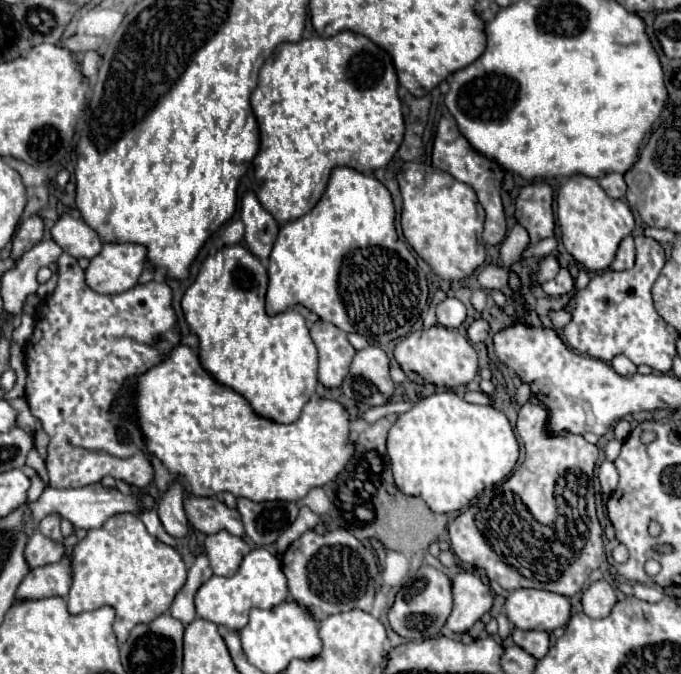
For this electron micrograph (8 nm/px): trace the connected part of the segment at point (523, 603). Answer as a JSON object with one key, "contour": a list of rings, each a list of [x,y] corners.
{"contour":[[[516,589],[506,597],[508,621],[522,631],[554,631],[570,619],[570,601],[542,589]]]}

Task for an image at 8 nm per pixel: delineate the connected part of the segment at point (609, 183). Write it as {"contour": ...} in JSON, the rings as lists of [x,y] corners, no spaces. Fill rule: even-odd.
{"contour":[[[608,173],[598,183],[606,191],[606,195],[610,195],[612,199],[624,199],[626,183],[624,183],[624,177],[620,173]]]}

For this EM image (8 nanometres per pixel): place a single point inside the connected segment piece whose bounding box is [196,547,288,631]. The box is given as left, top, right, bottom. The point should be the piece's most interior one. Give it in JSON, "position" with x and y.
{"position":[226,601]}

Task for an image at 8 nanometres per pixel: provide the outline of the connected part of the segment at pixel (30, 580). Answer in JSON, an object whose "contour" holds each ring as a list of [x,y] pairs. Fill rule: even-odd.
{"contour":[[[64,557],[60,563],[44,565],[32,569],[24,581],[18,585],[16,599],[18,601],[32,601],[32,599],[46,599],[46,597],[66,597],[70,591],[72,573],[70,573],[70,559]]]}

